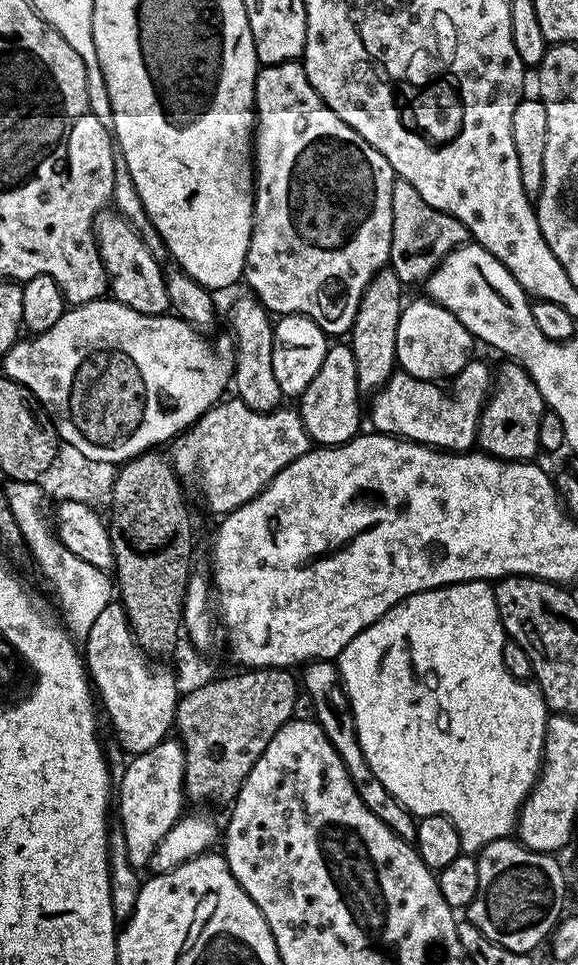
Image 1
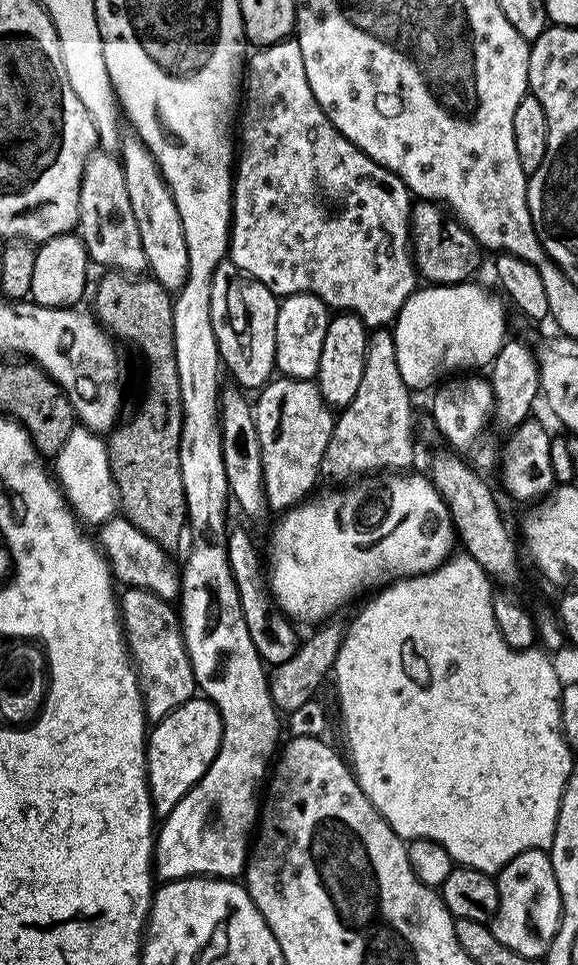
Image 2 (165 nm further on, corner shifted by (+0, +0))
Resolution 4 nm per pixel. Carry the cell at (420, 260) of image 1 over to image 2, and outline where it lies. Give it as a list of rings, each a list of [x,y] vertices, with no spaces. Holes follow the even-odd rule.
[[[417,199],[412,206],[410,225],[410,247],[412,263],[416,266],[419,279],[429,285],[463,284],[471,281],[480,268],[480,243],[470,234],[470,230],[457,226],[451,219],[444,220],[445,209],[439,203]]]

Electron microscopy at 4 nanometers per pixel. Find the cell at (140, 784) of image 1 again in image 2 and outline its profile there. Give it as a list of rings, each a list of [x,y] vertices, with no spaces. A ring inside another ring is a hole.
[[[206,698],[187,700],[178,710],[166,714],[166,718],[151,725],[148,737],[148,798],[150,808],[163,818],[182,802],[184,797],[206,774],[210,762],[222,742],[222,718],[218,710]],[[157,812],[157,813],[156,813]]]

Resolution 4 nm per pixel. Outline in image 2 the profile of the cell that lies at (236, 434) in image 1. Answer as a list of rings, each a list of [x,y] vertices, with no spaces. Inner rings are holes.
[[[273,378],[259,389],[257,396],[260,397],[254,400],[254,411],[262,446],[264,499],[271,511],[273,508],[276,514],[283,514],[313,491],[320,476],[322,454],[326,454],[330,442],[334,412],[322,398],[315,379]]]

